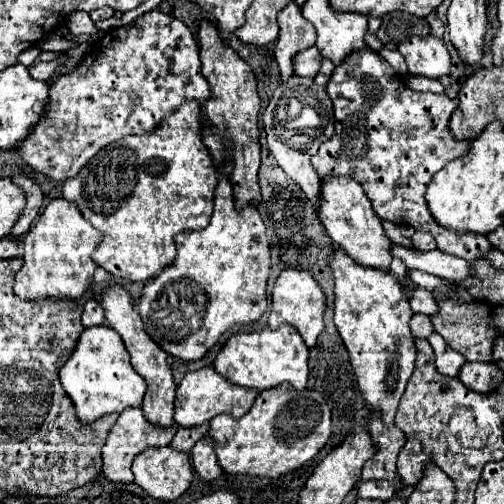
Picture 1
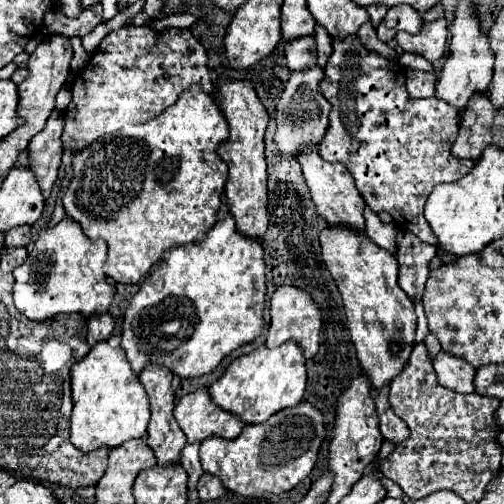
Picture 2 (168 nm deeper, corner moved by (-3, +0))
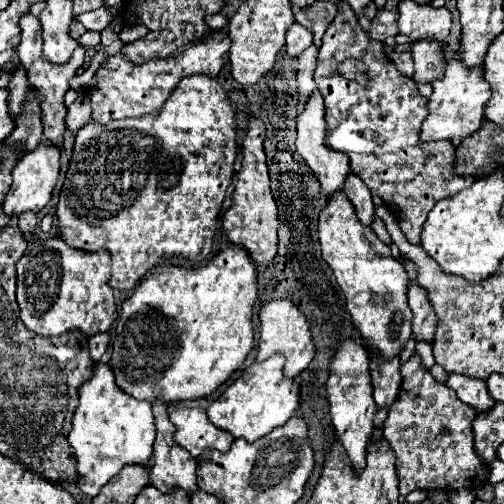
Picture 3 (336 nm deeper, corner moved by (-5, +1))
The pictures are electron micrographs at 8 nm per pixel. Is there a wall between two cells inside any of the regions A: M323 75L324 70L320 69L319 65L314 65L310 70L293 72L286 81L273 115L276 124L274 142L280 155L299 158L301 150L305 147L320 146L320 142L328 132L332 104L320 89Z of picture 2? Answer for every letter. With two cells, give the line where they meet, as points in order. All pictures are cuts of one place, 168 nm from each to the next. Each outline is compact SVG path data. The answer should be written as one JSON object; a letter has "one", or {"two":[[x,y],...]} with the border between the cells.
{"A":"one"}

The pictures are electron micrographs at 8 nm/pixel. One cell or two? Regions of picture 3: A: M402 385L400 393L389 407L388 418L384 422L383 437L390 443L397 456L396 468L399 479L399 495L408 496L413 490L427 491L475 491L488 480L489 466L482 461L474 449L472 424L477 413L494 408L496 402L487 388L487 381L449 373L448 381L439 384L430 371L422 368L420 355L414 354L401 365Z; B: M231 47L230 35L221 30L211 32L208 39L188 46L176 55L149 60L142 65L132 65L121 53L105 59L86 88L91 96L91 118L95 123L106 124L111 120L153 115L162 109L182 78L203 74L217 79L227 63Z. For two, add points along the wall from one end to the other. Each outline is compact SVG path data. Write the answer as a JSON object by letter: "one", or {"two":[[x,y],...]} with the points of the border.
{"A":{"two":[[444,384],[462,402],[468,403],[477,412]]},"B":"one"}

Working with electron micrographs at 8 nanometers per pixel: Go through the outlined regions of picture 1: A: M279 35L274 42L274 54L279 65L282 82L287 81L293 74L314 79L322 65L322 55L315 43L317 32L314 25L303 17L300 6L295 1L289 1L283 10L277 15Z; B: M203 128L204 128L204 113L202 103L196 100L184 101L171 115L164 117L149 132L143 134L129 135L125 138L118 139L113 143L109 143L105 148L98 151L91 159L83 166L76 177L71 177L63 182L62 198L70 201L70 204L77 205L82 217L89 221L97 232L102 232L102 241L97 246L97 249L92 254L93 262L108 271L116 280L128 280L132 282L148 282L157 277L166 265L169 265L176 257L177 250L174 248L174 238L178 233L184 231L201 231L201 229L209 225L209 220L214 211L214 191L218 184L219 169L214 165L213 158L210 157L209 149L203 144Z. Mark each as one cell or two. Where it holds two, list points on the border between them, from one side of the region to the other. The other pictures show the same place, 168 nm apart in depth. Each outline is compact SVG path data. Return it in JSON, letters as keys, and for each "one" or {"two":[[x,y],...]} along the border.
{"A":{"two":[[314,44],[299,50],[292,57],[293,73]]},"B":"one"}

